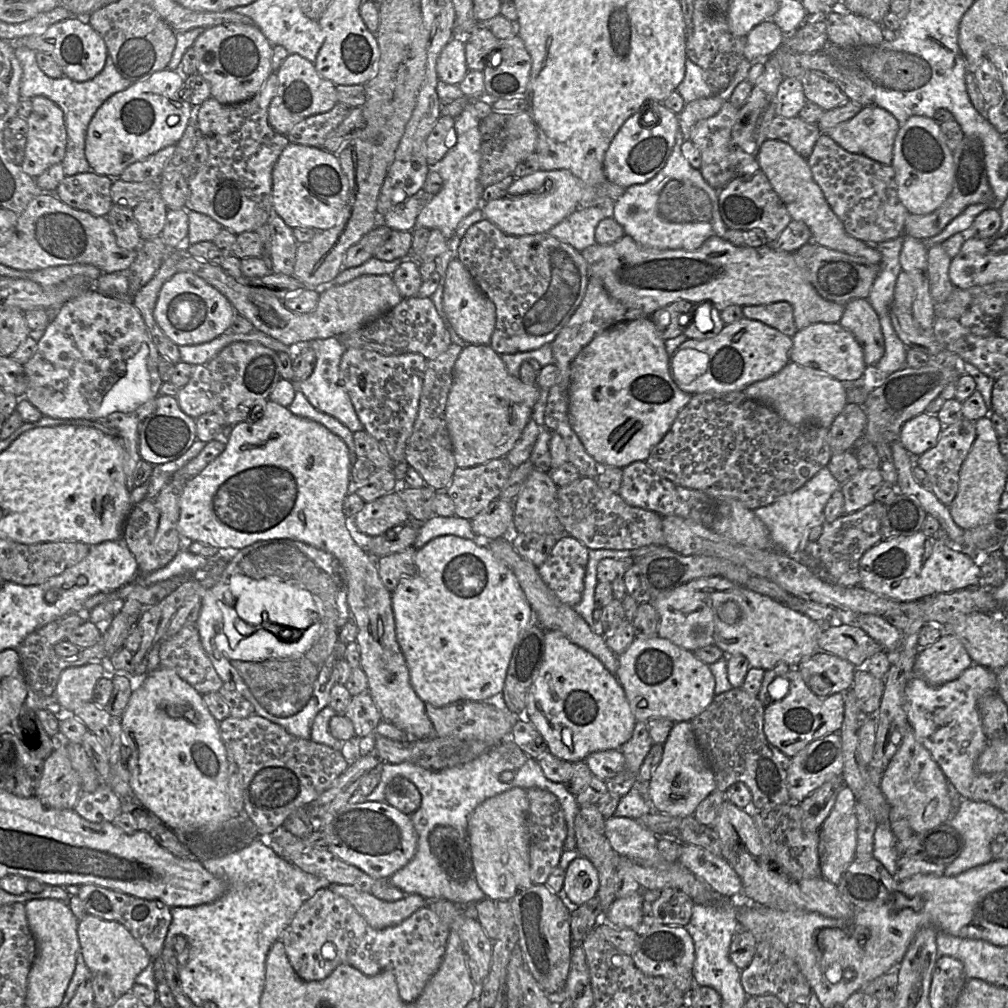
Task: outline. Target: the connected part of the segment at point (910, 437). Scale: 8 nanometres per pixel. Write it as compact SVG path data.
M924 412L902 426L899 441L912 456L919 457L937 444L942 430L938 416Z

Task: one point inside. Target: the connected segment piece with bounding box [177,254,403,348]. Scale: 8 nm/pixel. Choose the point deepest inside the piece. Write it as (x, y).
(343, 308)

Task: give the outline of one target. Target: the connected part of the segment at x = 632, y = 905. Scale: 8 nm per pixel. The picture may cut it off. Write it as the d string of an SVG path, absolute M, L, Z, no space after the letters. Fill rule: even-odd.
M642 890L630 896L615 899L610 908L603 915L609 924L617 928L639 929L643 919L643 894Z

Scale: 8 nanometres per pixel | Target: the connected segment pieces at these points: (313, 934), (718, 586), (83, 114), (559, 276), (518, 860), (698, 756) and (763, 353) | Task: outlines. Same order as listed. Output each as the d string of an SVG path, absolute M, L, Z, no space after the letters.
M326 887L301 906L281 940L291 966L307 982L325 979L340 964L349 964L368 976L390 970L396 977L401 999L412 1003L438 970L449 933L449 926L429 905L396 925L372 928L346 898Z
M705 577L692 580L661 594L650 603L653 603L659 615L657 635L692 652L705 646L714 645L720 648L725 656L743 655L749 661L751 668L770 670L781 664L787 664L791 668L797 667L804 659L820 651L818 637L824 629L821 623L783 603L723 577Z
M26 47L16 49L23 76L20 86L21 98L32 99L36 96L44 96L57 104L63 112L67 131L67 143L65 156L62 161L65 176L73 176L79 173L91 172L91 166L85 156L85 140L92 118L100 106L112 95L127 89L133 82L124 78L116 69L111 57L108 55L103 70L93 79L85 82L77 82L66 76L62 78L50 78L38 66L36 51Z
M487 219L468 228L458 257L478 288L496 308L490 346L498 354L513 354L550 344L582 302L588 265L579 251L548 232L512 236Z
M514 787L490 797L478 805L468 820L467 840L470 846L475 878L490 900L510 900L533 883L530 876L527 789Z
M690 721L674 722L667 739L663 744L662 758L653 770L652 776L647 783L647 788L648 801L653 809L670 816L693 815L698 804L716 790L714 773L697 744Z
M742 317L725 325L715 337L687 339L670 356L671 375L685 393L743 392L749 385L770 378L790 362L792 338L766 324Z

